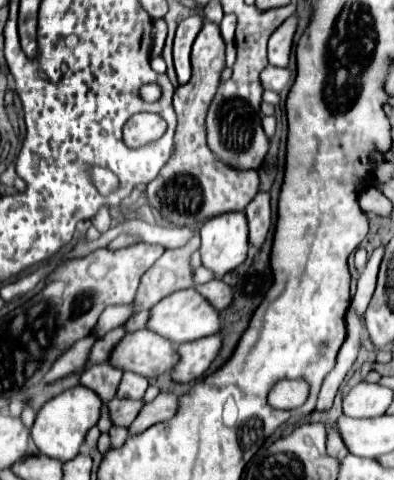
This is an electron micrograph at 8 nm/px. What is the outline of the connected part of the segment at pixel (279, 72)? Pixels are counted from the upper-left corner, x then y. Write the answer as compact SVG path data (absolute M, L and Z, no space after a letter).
M265 67L263 73L261 73L261 85L263 89L269 89L269 91L277 91L281 93L291 81L291 71L289 69L279 69L279 67Z

